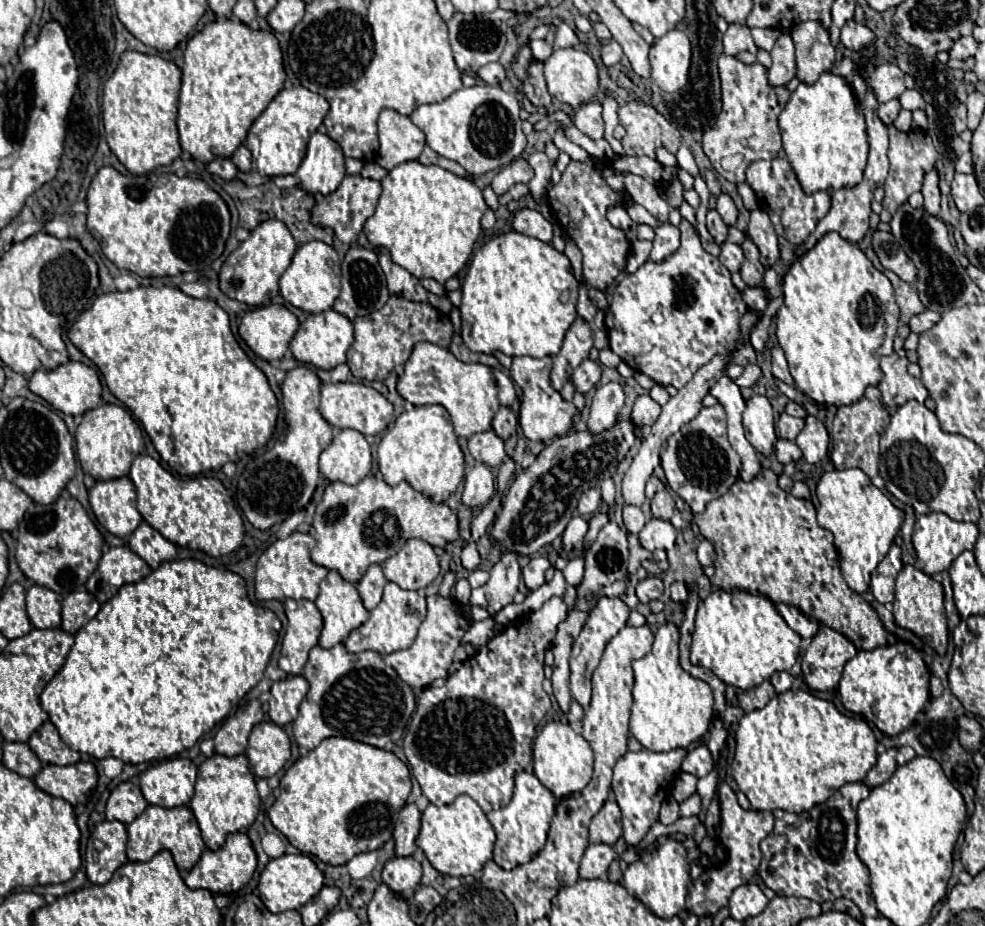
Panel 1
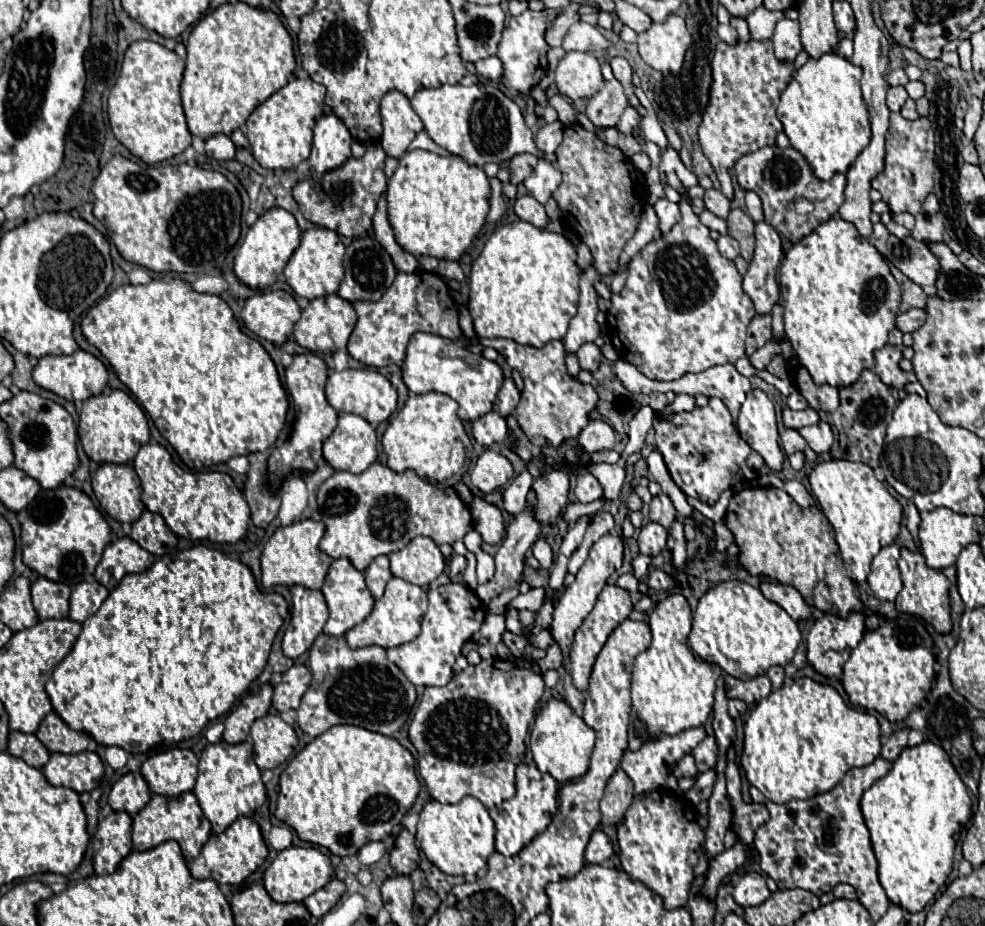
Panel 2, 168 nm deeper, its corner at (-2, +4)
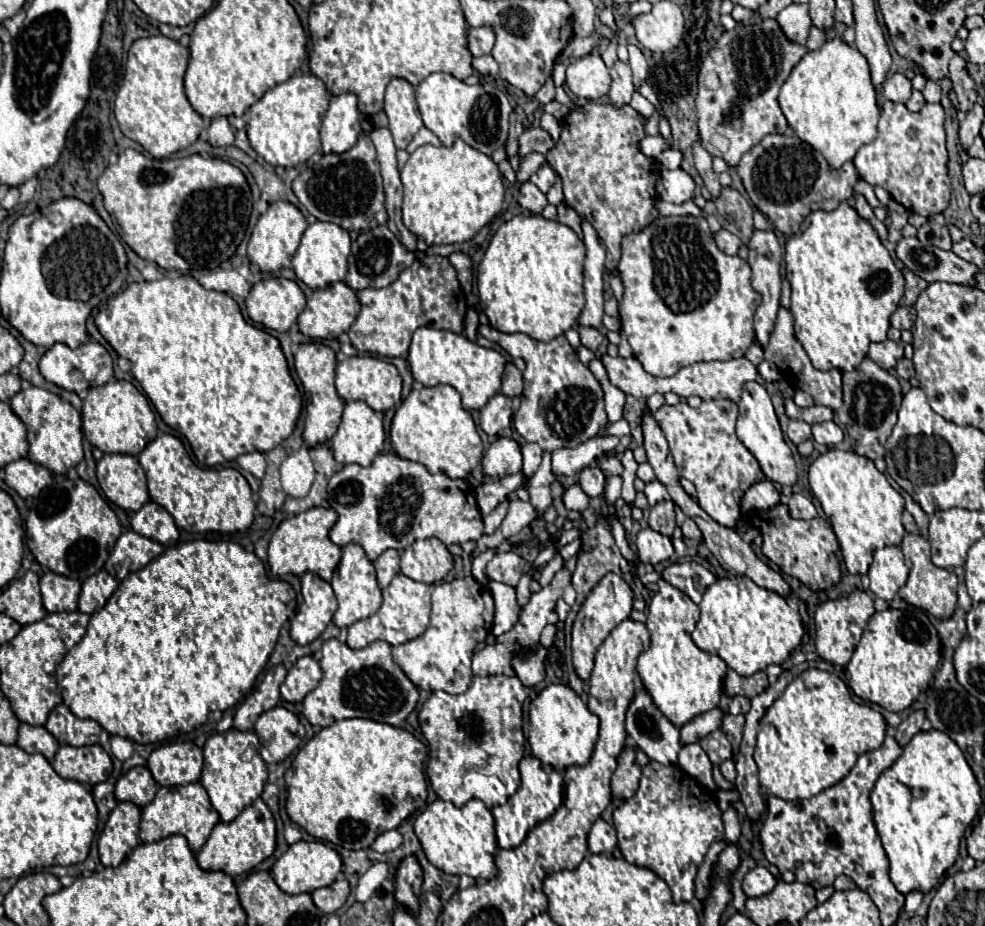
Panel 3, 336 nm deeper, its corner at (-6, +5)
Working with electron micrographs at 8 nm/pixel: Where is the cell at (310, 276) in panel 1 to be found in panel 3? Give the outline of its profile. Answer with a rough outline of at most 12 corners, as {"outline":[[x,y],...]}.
{"outline":[[331,222],[305,230],[291,266],[311,290],[345,280],[351,238]]}

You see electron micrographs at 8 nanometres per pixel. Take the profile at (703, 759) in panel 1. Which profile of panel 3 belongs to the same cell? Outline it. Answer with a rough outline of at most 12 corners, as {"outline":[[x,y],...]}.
{"outline":[[721,730],[701,738],[709,760],[719,766],[731,758],[731,744]]}

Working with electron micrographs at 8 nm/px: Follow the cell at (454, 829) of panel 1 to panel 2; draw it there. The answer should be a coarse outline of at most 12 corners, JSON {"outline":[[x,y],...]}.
{"outline":[[475,797],[431,799],[417,845],[447,875],[475,875],[495,825]]}

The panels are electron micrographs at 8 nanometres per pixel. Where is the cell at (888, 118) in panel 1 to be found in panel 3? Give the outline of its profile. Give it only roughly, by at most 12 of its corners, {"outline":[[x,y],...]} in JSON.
{"outline":[[893,74],[883,86],[883,96],[891,102],[911,98],[911,80]]}

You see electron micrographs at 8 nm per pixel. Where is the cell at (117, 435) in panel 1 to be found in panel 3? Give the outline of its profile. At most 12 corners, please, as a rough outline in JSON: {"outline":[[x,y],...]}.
{"outline":[[131,382],[91,388],[85,438],[137,456],[155,440],[149,400]]}

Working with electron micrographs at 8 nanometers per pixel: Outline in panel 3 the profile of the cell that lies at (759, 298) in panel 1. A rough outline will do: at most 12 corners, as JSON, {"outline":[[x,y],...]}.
{"outline":[[773,230],[749,242],[751,284],[763,302],[755,338],[767,344],[781,298],[783,248]]}

